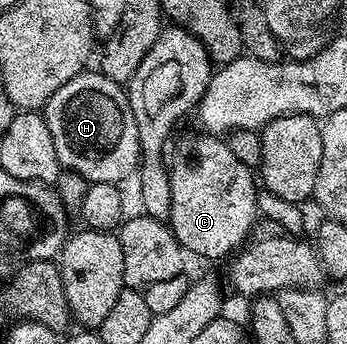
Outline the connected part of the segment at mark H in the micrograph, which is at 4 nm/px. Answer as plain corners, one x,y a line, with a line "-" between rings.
88,69
66,81
66,85
62,85
62,89
58,89
58,93
44,104
42,114
50,129
50,137
54,137
54,153
58,153
61,168
78,173
89,183
117,185
123,184
123,179
137,170
140,162
138,128
130,109
128,92
121,84
100,74
99,70

